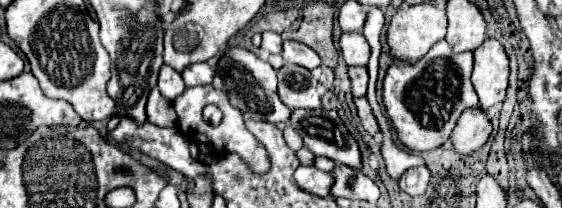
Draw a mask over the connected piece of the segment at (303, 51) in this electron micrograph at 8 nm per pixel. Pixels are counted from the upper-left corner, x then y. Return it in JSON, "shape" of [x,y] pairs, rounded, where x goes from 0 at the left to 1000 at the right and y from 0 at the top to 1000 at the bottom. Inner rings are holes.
{"shape":[[[505,192],[502,279],[509,308],[530,308],[548,337],[569,317],[569,269],[555,231],[548,231],[544,212],[534,212],[527,192]]]}

